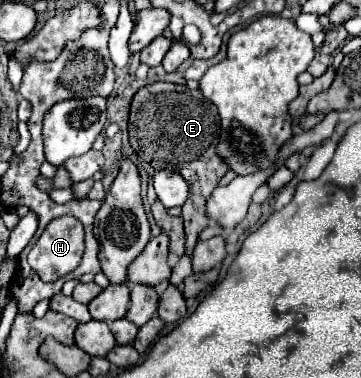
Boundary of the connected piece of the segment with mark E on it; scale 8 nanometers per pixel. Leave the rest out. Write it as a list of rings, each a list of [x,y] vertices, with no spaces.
[[[154,82],[150,86],[140,88],[130,104],[130,118],[128,118],[128,134],[130,144],[134,152],[148,164],[152,164],[156,170],[176,170],[180,176],[190,184],[190,196],[182,206],[182,218],[184,218],[184,230],[186,230],[186,254],[193,253],[194,246],[198,242],[200,230],[208,226],[208,218],[204,216],[204,204],[210,192],[218,186],[218,180],[226,174],[226,168],[222,160],[216,156],[216,144],[218,144],[218,130],[220,130],[220,118],[218,110],[212,102],[206,102],[202,98],[200,90],[188,90],[182,84],[170,84],[170,82]]]

